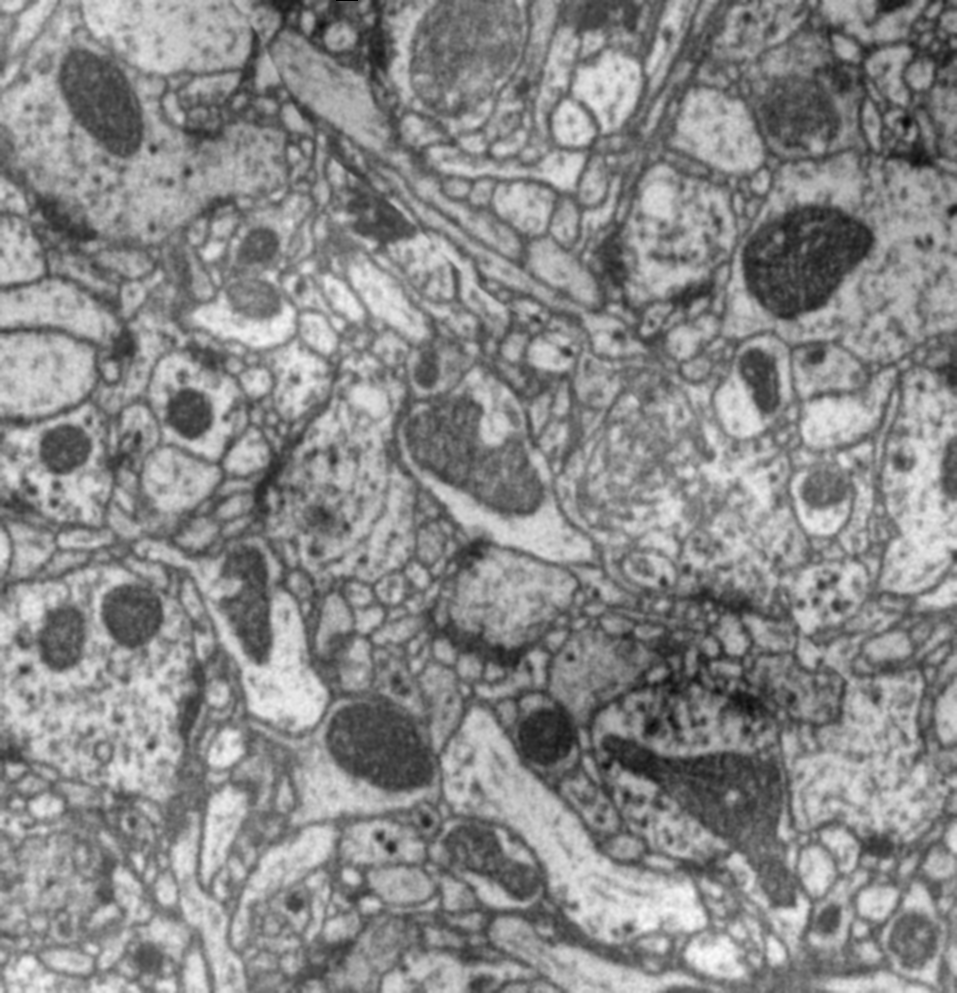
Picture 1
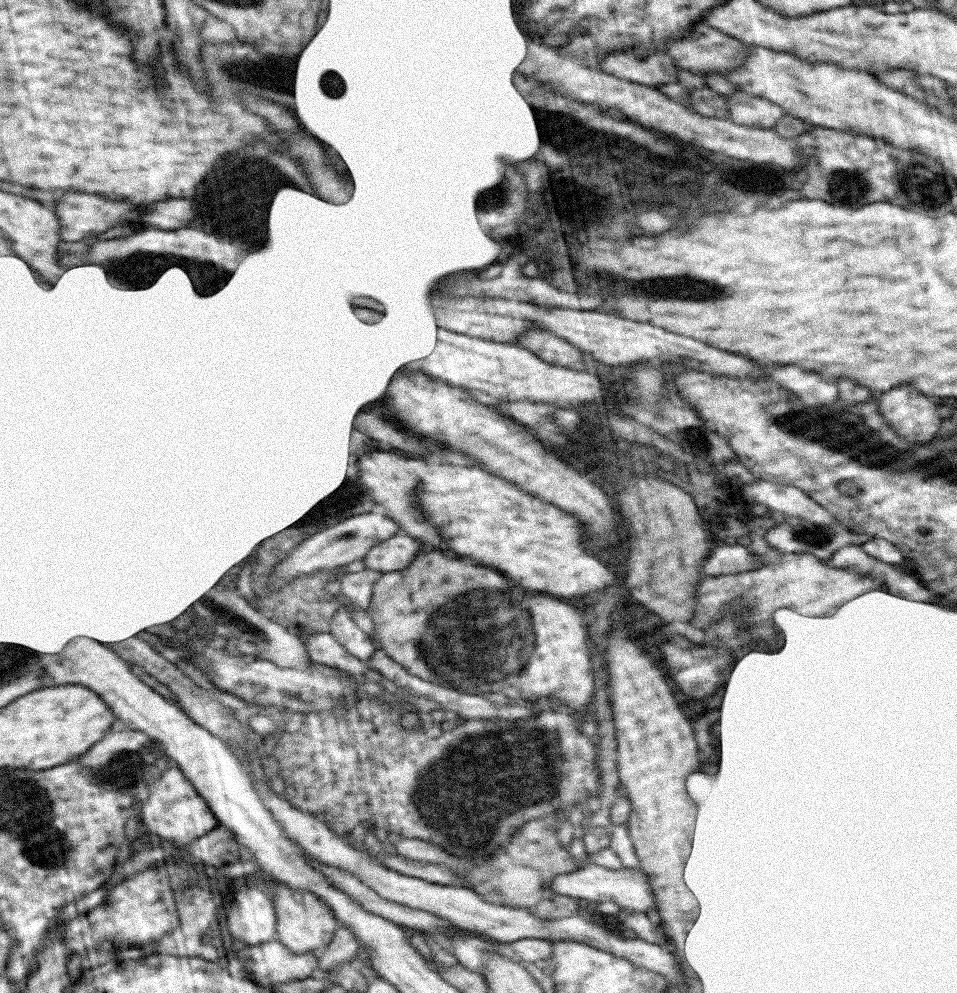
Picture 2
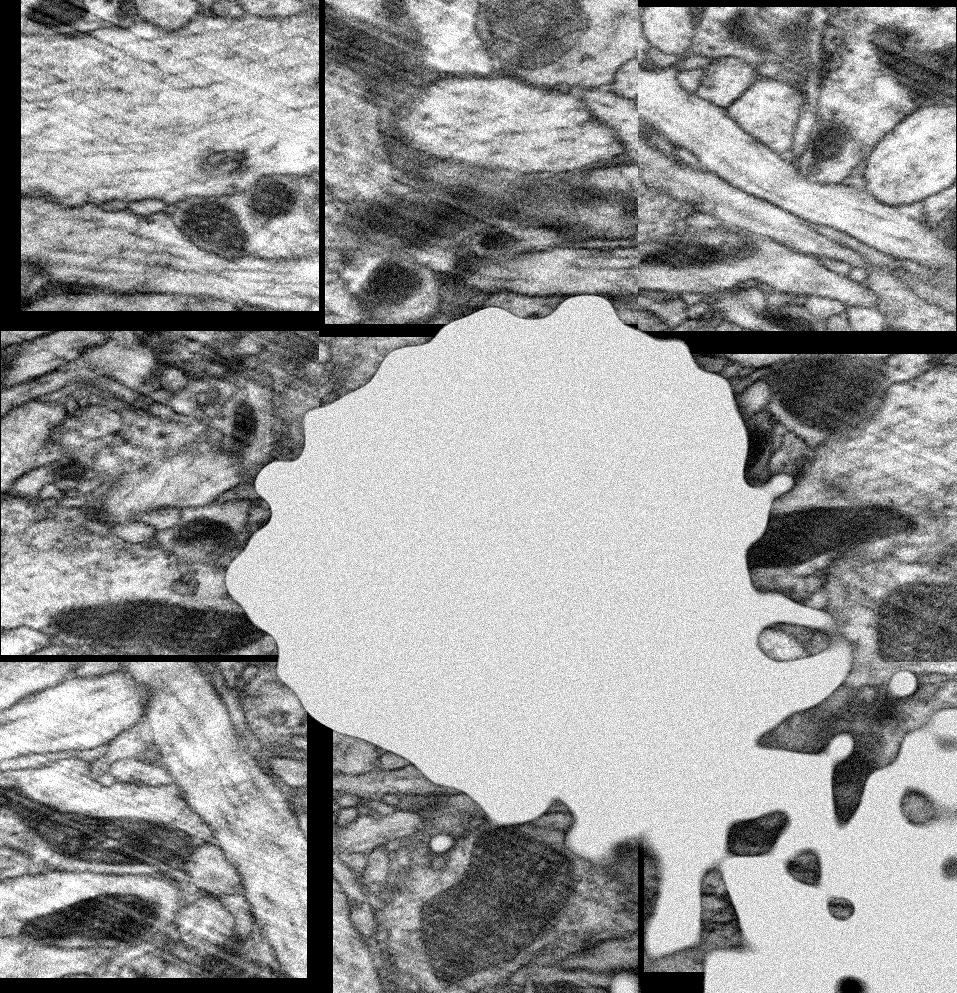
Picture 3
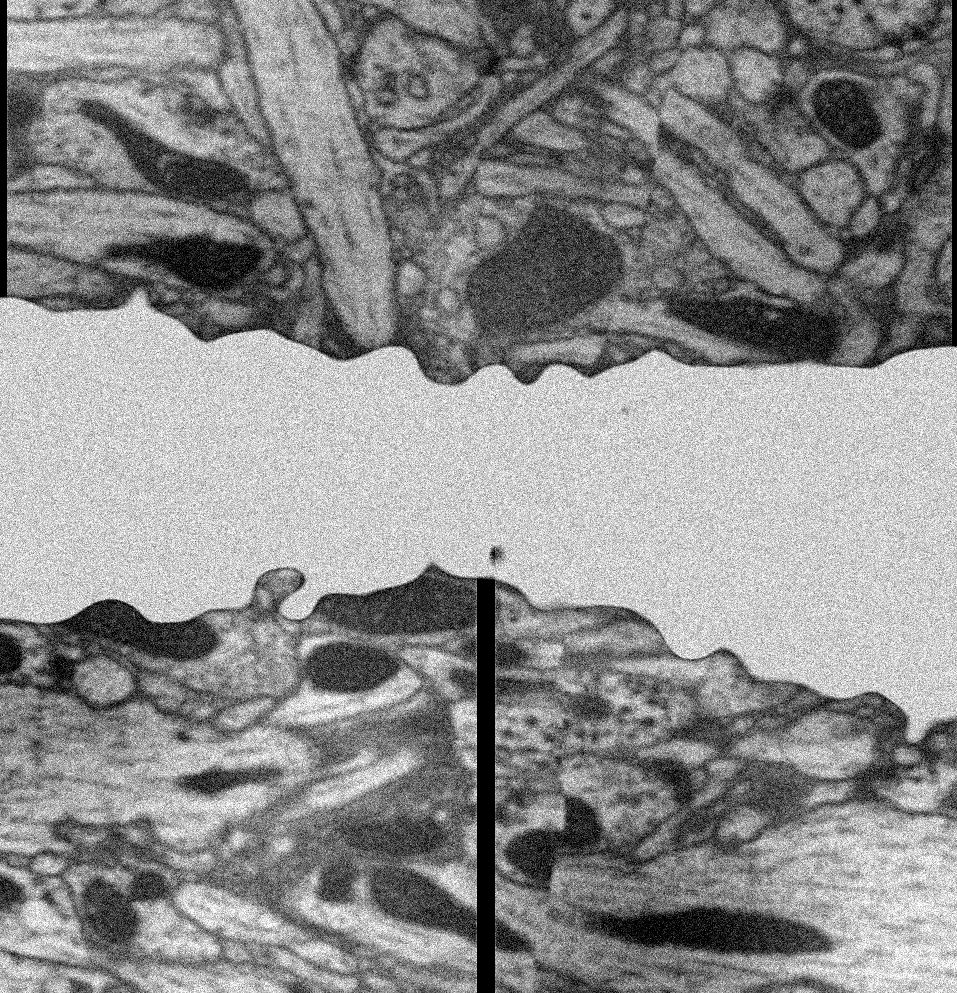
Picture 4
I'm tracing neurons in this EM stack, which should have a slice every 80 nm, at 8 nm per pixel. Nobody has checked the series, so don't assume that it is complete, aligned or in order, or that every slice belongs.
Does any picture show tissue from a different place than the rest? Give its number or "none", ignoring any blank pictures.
1

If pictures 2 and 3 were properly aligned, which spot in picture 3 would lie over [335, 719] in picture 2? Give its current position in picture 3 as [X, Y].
[643, 244]

